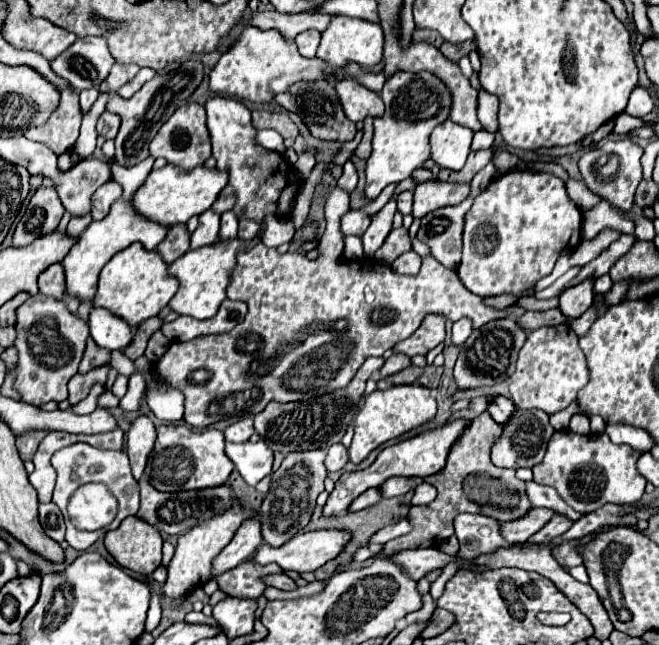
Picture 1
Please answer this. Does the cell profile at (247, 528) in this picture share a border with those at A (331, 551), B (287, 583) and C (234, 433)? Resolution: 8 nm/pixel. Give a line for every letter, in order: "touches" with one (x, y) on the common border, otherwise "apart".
A: touches (255, 550)
B: apart
C: apart

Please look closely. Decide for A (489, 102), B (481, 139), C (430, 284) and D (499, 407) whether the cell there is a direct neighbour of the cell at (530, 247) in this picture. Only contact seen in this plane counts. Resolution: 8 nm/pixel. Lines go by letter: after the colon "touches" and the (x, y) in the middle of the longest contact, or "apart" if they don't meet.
A: apart
B: apart
C: touches (465, 286)
D: apart

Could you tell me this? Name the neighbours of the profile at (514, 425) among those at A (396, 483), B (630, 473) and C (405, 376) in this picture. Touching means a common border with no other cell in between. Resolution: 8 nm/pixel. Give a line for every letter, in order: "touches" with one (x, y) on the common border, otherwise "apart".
A: apart
B: touches (545, 450)
C: apart

